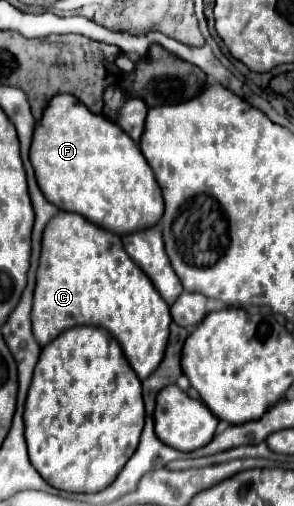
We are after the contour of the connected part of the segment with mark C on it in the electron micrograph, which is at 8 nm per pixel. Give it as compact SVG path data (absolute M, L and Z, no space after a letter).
M59 211L43 231L31 321L41 347L71 325L105 327L123 347L139 379L145 379L163 359L171 313L149 277L127 257L117 233L99 229L77 213Z

